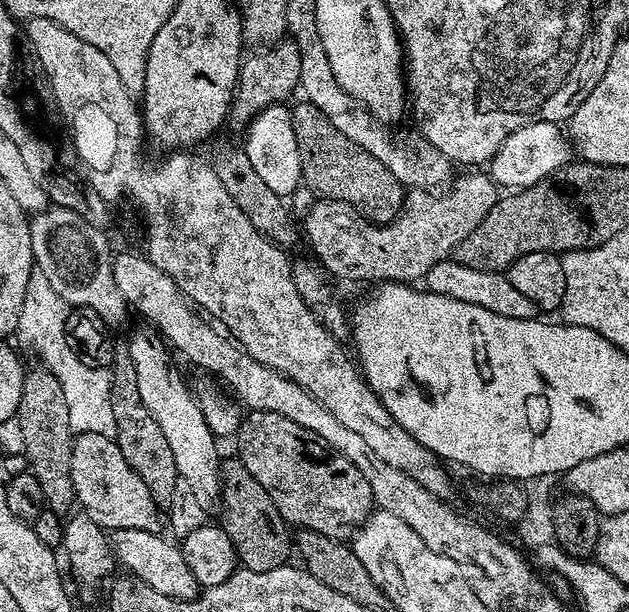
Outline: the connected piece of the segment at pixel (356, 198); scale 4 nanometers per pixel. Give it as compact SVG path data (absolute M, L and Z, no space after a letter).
M308 101L292 104L291 125L295 129L295 145L299 145L299 165L304 186L310 187L321 199L343 201L355 208L371 223L390 223L396 219L405 205L407 188L400 183L379 161L379 157L371 157L363 145L355 145L351 137L343 137L323 112L315 109Z

